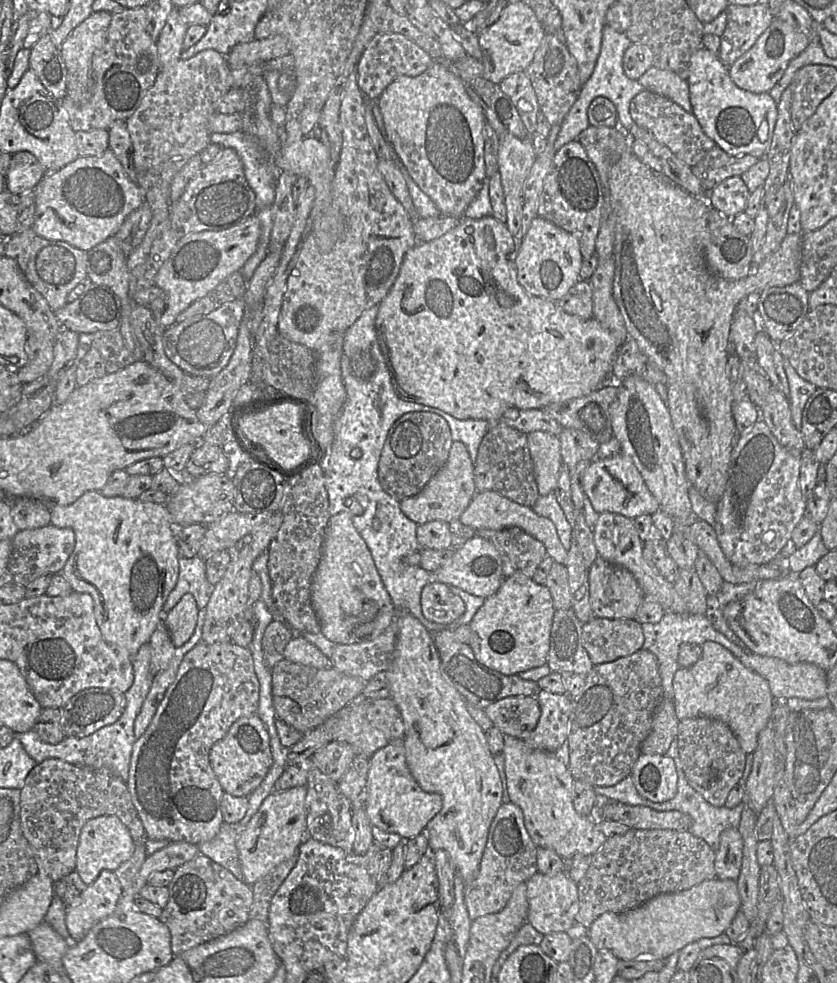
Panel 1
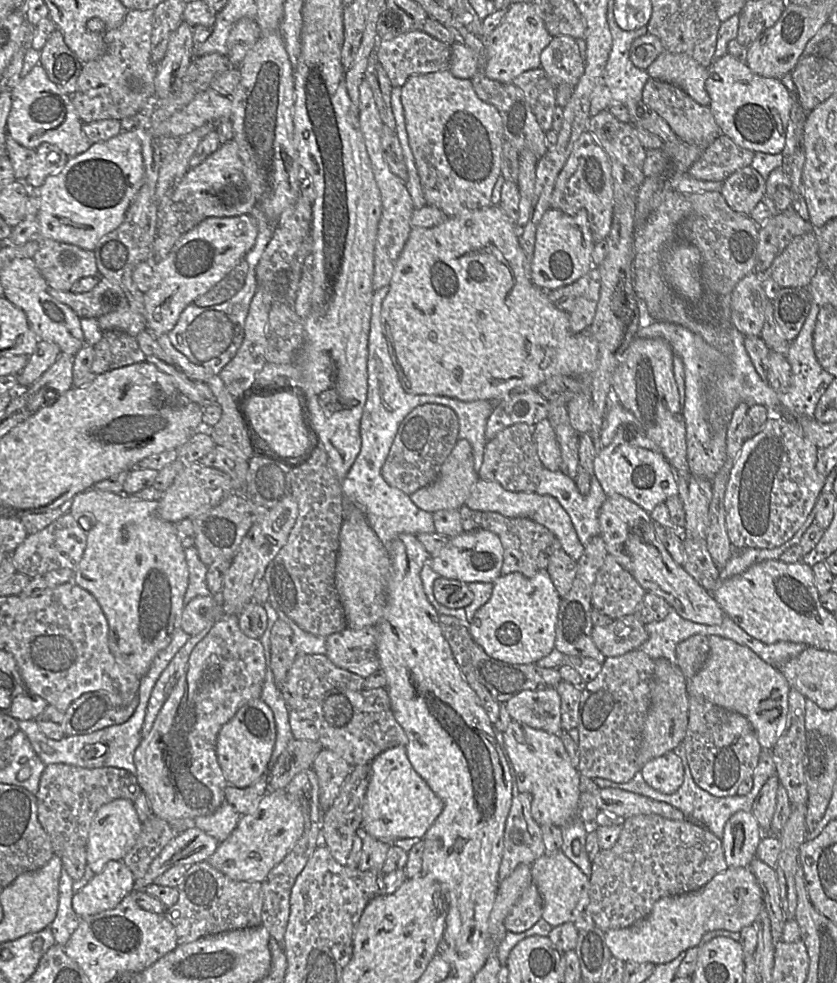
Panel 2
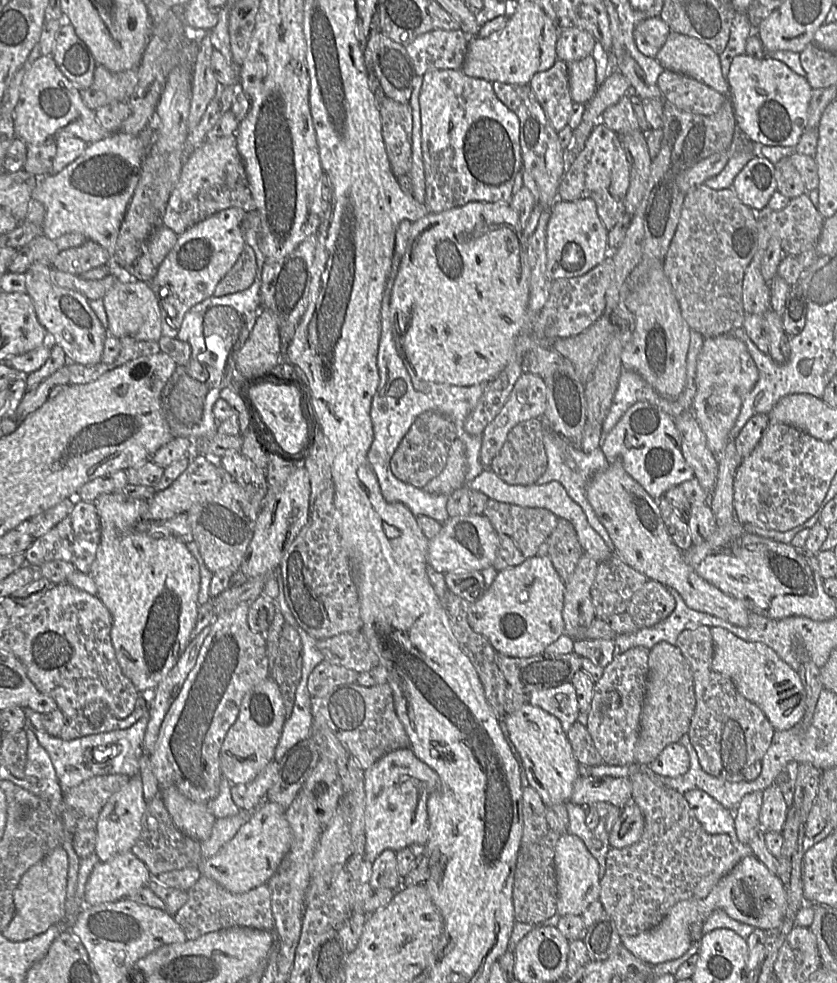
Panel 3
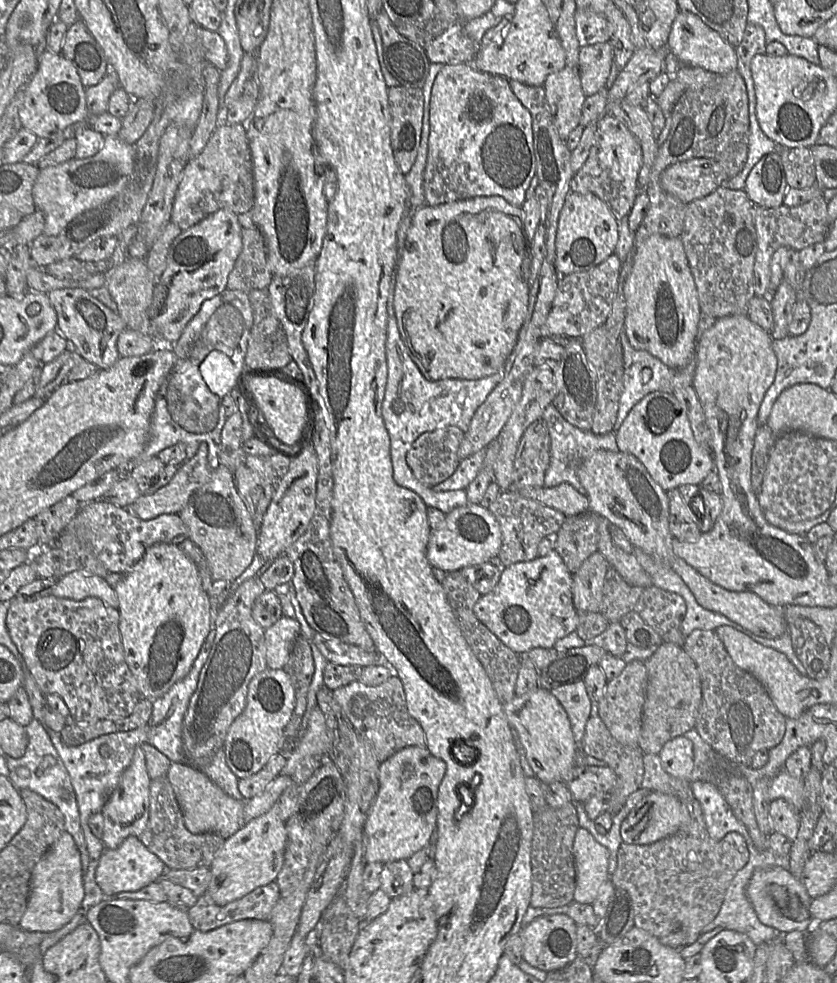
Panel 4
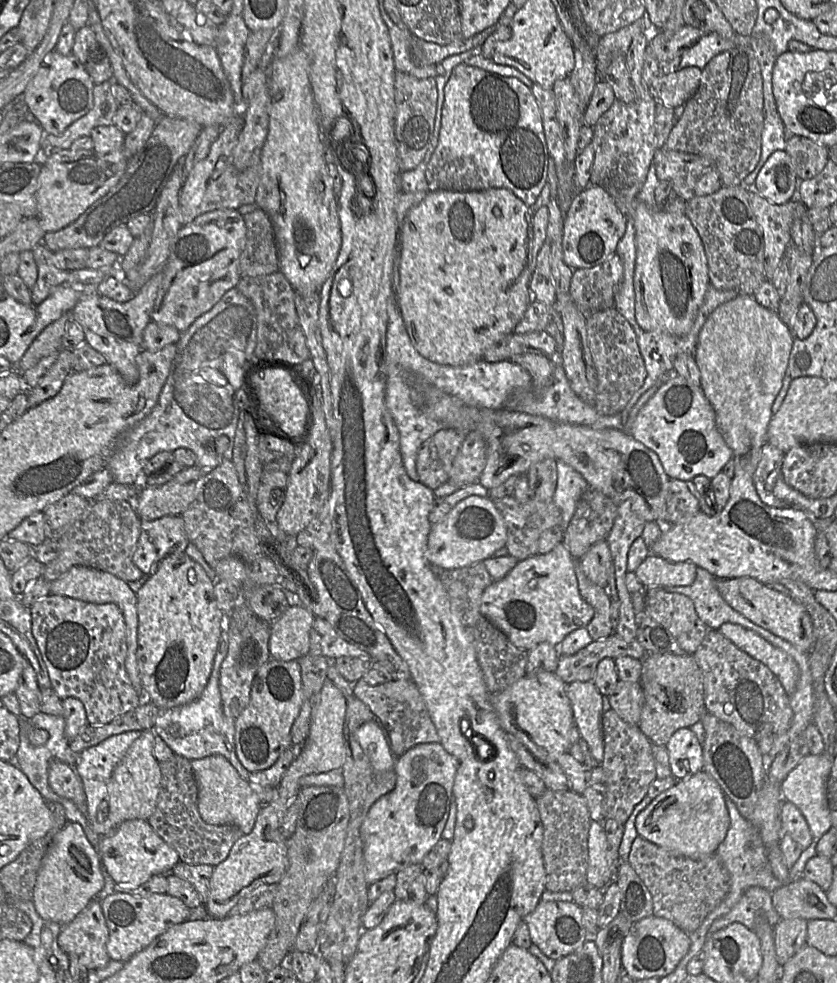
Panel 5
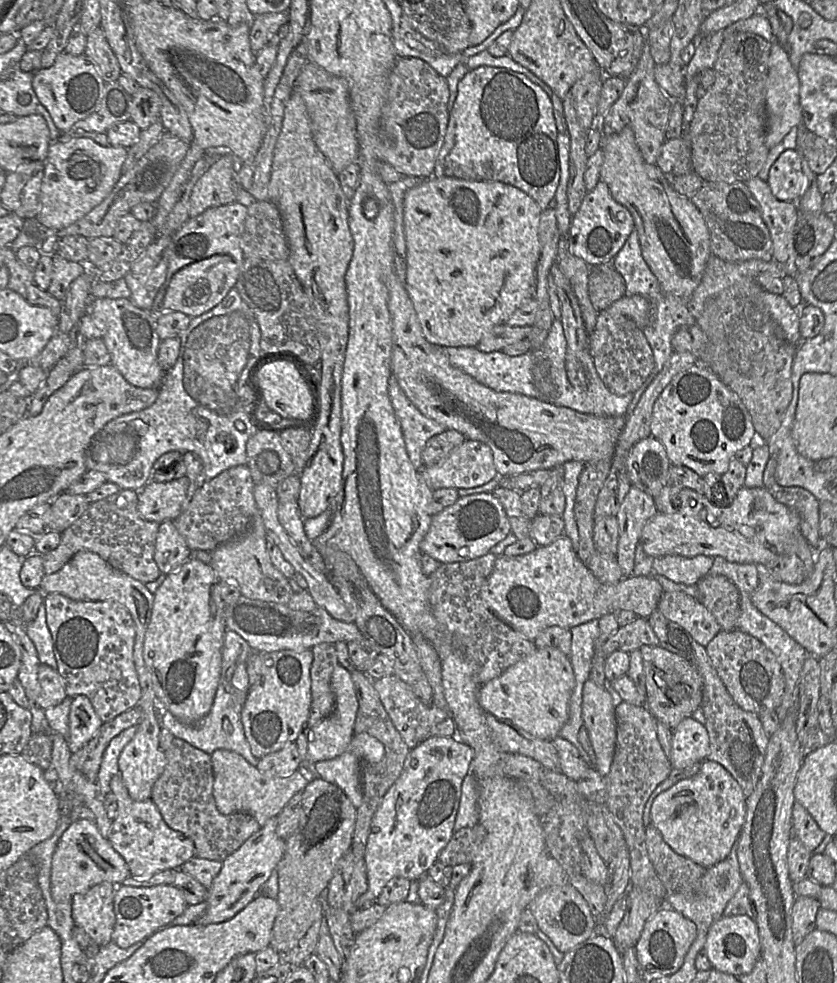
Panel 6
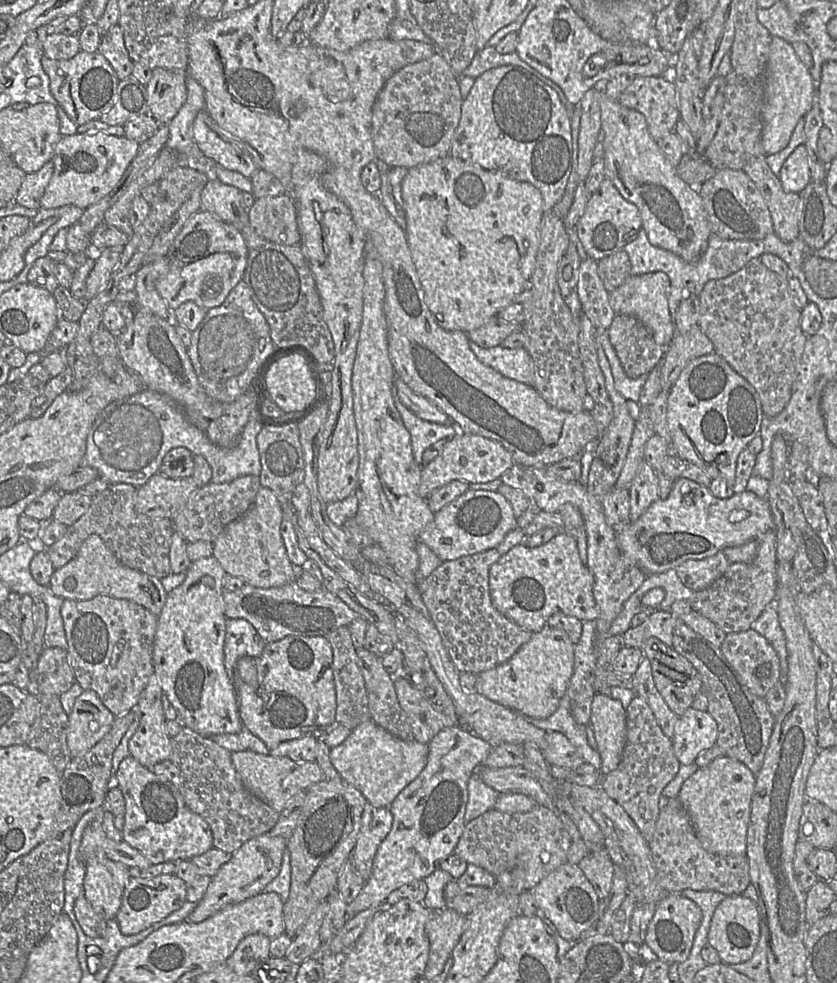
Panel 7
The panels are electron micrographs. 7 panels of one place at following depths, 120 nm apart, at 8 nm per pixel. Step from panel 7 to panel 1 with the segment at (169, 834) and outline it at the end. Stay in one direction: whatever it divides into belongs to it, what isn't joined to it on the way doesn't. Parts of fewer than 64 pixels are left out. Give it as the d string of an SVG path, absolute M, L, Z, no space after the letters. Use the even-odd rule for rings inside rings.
M102 870L97 878L80 892L77 902L67 907L66 926L70 934L70 942L80 940L99 921L111 915L122 892L123 889L114 871Z

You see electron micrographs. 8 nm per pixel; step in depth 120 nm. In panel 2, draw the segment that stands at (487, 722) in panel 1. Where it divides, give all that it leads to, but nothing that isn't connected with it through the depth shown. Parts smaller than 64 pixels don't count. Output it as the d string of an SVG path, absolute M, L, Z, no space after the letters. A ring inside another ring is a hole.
M439 615L443 636L449 643L453 656L478 700L494 725L499 718L501 704L524 690L543 691L555 689L562 681L558 668L542 668L536 663L510 664L490 657L470 634L470 623L451 615Z

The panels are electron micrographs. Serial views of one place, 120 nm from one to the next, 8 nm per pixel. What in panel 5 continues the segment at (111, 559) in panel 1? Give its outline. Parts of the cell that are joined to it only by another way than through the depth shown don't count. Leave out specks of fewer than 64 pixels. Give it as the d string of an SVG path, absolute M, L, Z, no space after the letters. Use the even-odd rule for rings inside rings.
M184 552L172 553L163 558L155 568L155 571L146 575L147 579L136 592L137 596L137 615L138 615L138 632L137 632L137 664L142 683L142 697L148 699L159 709L169 709L185 705L196 700L203 692L212 672L215 654L218 649L223 623L225 622L226 613L220 609L214 595L215 582L206 574L203 567L196 561L187 556Z

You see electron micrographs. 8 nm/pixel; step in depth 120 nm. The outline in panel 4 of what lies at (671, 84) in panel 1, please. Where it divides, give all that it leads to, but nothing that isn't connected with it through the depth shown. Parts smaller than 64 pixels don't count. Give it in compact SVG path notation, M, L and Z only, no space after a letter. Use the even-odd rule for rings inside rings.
M678 11L666 47L682 65L702 68L718 76L736 69L736 47L727 43L718 32L707 26L701 18L689 11Z

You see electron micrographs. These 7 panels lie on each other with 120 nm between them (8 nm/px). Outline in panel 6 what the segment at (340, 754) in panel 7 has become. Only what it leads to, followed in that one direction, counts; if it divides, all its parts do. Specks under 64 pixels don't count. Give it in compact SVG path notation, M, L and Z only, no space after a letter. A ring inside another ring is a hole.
M366 732L354 733L348 748L339 756L314 764L317 776L336 784L357 808L363 799L362 764L376 764L385 753L382 742Z

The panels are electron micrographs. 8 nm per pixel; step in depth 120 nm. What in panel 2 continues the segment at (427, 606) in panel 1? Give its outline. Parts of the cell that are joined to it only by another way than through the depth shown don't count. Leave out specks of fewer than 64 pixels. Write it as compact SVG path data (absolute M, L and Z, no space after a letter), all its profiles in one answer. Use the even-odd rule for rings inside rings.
M444 577L435 580L433 594L439 604L449 609L464 608L474 598L469 583Z

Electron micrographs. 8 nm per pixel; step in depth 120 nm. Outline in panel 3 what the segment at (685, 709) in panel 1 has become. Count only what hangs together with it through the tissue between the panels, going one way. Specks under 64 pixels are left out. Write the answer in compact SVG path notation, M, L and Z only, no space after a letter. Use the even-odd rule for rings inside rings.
M720 627L710 630L714 641L712 670L729 677L737 691L763 711L776 732L798 725L805 714L805 689L798 673L763 643L746 642Z

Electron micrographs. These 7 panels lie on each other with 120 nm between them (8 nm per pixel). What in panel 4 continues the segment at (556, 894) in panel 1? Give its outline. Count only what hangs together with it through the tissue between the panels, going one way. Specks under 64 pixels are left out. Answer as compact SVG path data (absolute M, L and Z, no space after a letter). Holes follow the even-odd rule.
M579 828L573 843L576 886L573 901L593 904L599 891L610 878L608 850L586 830Z

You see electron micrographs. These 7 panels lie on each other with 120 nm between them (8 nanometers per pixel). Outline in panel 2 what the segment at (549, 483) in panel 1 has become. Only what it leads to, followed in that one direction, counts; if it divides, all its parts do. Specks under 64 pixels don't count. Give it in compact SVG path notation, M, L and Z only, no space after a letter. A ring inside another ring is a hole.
M544 419L535 425L534 439L537 454L543 467L550 471L560 470L562 456L556 434L549 420Z

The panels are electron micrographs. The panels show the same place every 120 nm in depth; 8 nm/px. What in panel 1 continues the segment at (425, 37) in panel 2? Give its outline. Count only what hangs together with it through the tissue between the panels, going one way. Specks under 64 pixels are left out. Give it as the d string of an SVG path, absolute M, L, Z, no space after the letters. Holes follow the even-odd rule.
M378 33L366 46L356 68L357 83L367 101L376 101L399 76L423 74L434 60L416 43L398 33Z

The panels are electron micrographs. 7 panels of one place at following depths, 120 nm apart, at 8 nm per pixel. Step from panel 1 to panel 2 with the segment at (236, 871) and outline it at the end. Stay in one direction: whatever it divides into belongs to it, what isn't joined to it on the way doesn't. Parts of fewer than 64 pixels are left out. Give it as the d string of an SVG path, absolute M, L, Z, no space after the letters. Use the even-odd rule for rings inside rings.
M227 802L210 815L194 819L195 827L214 837L219 843L223 842L236 828L241 815Z

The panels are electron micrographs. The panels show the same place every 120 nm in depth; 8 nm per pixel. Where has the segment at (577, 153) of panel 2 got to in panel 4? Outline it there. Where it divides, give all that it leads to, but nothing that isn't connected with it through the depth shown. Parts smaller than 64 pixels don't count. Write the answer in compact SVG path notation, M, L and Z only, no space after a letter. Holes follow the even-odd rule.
M609 113L598 121L589 156L571 180L571 193L593 194L605 202L620 221L630 212L638 194L638 175L642 166L642 148L624 123Z

